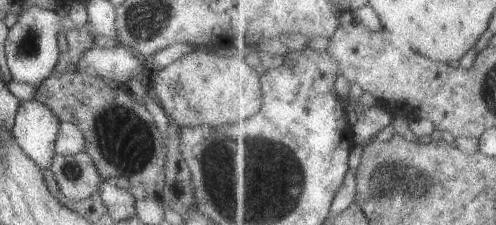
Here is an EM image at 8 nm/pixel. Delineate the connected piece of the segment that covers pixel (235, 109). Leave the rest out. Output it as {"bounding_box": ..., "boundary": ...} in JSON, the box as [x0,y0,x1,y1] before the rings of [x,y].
{"bounding_box":[150,48,264,128],"boundary":[[[200,48],[181,56],[178,60],[172,61],[172,64],[155,70],[150,77],[150,81],[154,84],[154,94],[160,102],[160,107],[170,119],[170,122],[177,128],[181,127],[199,127],[209,126],[218,127],[220,125],[227,125],[236,123],[237,121],[246,122],[250,116],[258,114],[264,106],[264,90],[262,90],[262,76],[258,70],[254,70],[248,64],[248,55],[244,54],[246,58],[242,58],[242,52],[236,51],[236,58],[222,58],[222,54],[214,54],[210,52],[210,48],[200,50]]]}

